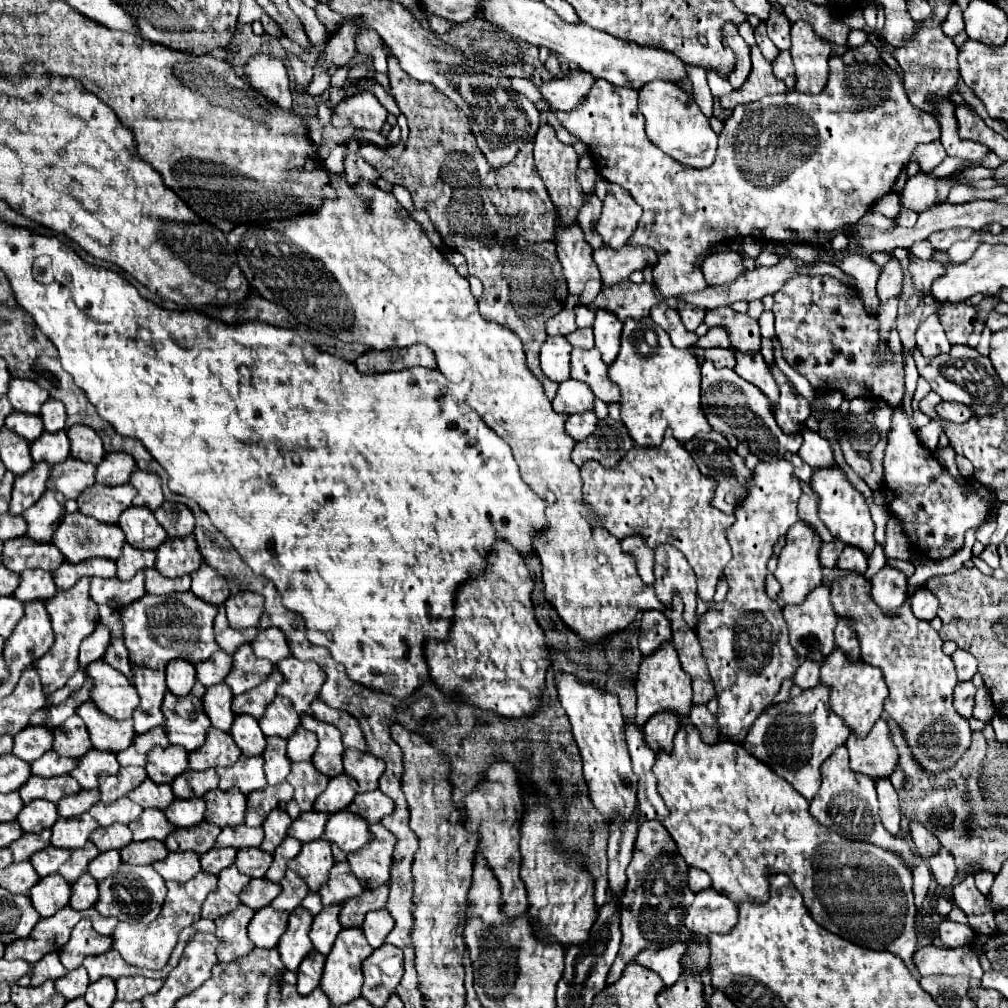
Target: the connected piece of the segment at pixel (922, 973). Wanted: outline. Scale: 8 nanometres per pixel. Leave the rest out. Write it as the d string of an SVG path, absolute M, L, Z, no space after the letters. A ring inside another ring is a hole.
M925 945L913 953L913 965L919 977L967 975L973 979L973 985L977 985L983 975L979 957L971 947L939 949L937 945Z

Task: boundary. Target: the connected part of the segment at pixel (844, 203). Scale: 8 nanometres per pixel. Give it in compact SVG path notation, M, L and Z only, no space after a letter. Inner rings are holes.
M867 41L861 49L851 49L829 59L829 83L821 95L767 95L761 101L735 107L719 135L715 163L699 171L677 165L677 161L671 161L671 157L651 145L649 137L645 137L645 119L637 113L635 89L619 89L597 79L587 101L583 101L579 109L573 109L571 113L557 111L555 115L561 125L595 155L599 175L609 183L627 189L635 203L643 207L639 227L629 243L651 245L651 249L659 253L659 265L653 269L655 287L663 297L675 297L679 293L695 293L707 287L701 269L695 269L693 263L697 255L707 251L713 243L729 243L737 235L749 235L767 241L777 239L823 245L827 231L855 225L873 207L875 199L891 191L893 181L901 173L915 145L941 137L939 121L909 103L901 77L893 69L875 63L885 61L877 47ZM593 113L603 115L593 121Z

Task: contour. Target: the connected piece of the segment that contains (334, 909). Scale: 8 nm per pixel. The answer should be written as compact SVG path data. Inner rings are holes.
M329 905L329 907L323 907L323 911L317 913L313 919L309 939L313 941L313 947L323 955L327 955L331 951L331 945L333 945L337 933L341 931L339 911L341 911L341 905Z

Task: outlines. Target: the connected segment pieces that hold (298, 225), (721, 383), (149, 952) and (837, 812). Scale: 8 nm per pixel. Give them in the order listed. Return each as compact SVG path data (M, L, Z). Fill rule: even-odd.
M329 173L329 177L339 199L325 201L315 213L273 221L269 227L243 225L229 233L229 243L237 247L239 267L253 289L263 299L289 309L289 313L309 329L325 331L345 343L359 343L373 351L405 349L413 343L425 343L435 353L439 371L449 381L463 381L465 375L469 377L471 391L467 393L465 403L481 415L487 427L509 443L523 481L547 501L549 531L537 541L537 555L543 565L545 599L555 607L559 619L585 643L603 643L609 635L623 631L639 612L649 609L663 611L653 587L643 589L635 565L631 557L623 555L619 541L601 527L591 531L589 521L579 513L585 505L581 497L581 475L571 461L575 443L571 443L563 429L567 415L553 411L541 383L527 369L519 337L511 329L489 321L479 313L477 299L469 291L469 281L443 259L441 251L431 245L423 229L411 217L395 213L403 207L393 193L385 193L363 181L351 187L345 181L345 175ZM363 199L371 199L371 211L365 209ZM295 297L301 299L299 305L293 303Z
M705 361L701 365L701 403L707 421L711 427L723 435L735 435L739 441L749 441L749 447L753 453L757 453L763 461L783 459L785 453L797 453L803 437L787 437L779 425L773 419L771 407L767 405L767 397L755 389L755 385L743 381L737 373L731 369L715 369L711 361Z
M199 871L191 881L183 883L183 885L175 885L175 883L167 883L167 901L163 903L163 909L159 913L159 917L153 923L117 923L115 933L113 933L113 949L117 949L121 953L121 957L135 967L141 969L163 969L171 957L171 951L177 943L179 933L199 921L201 917L201 905L207 899L207 895L211 893L211 889L215 889L217 885L217 877Z
M845 747L835 749L835 753L831 753L831 757L827 757L827 761L821 765L821 789L811 801L811 815L821 825L829 827L831 831L839 833L845 839L873 843L881 849L893 851L895 855L899 853L899 857L907 863L907 867L913 869L915 865L913 865L911 843L883 829L877 809L879 809L879 803L877 803L877 793L875 793L875 781L871 781L869 777L859 777L859 773L851 773L847 749Z

